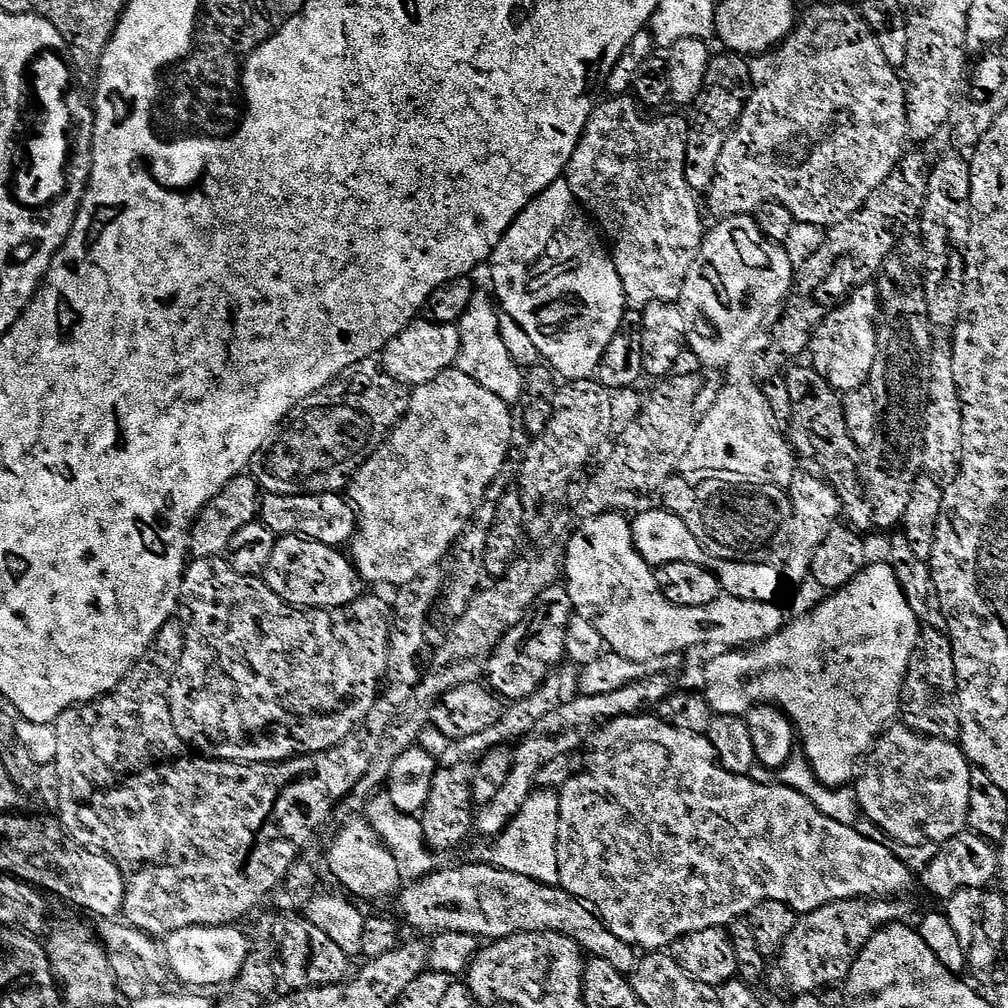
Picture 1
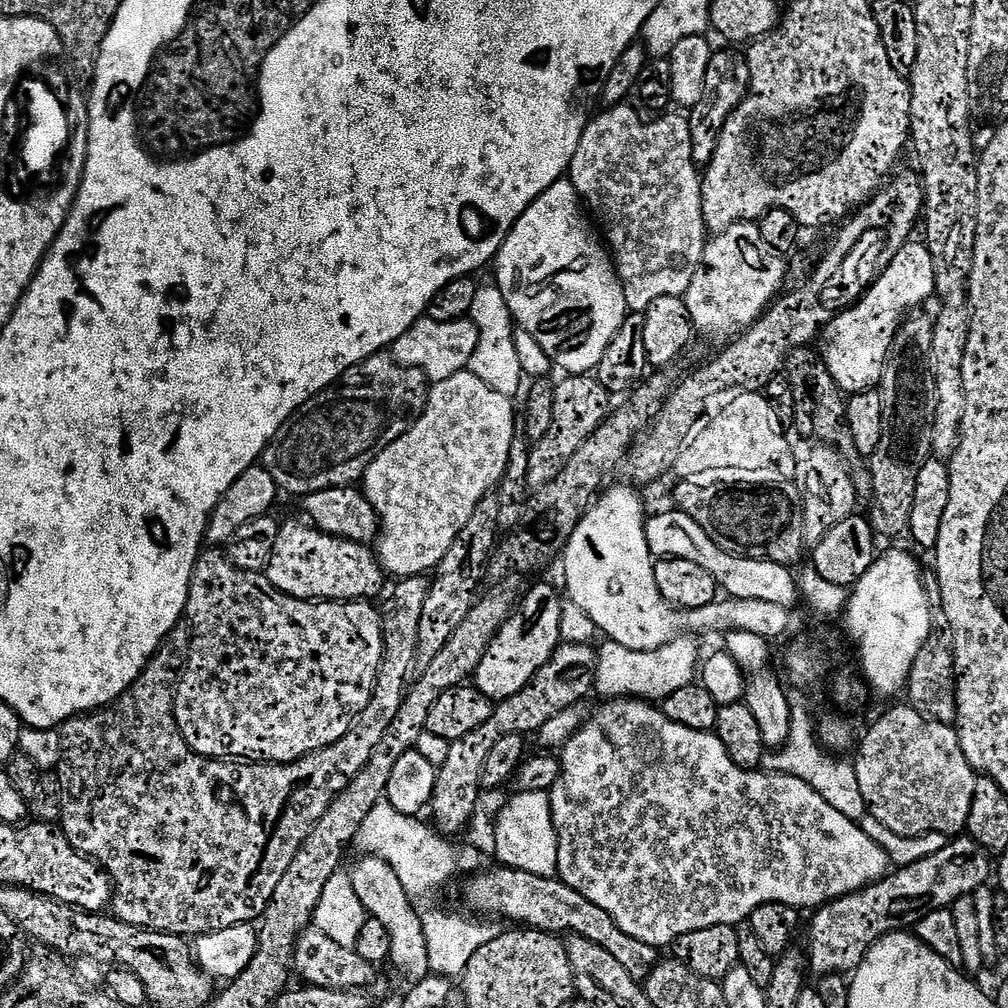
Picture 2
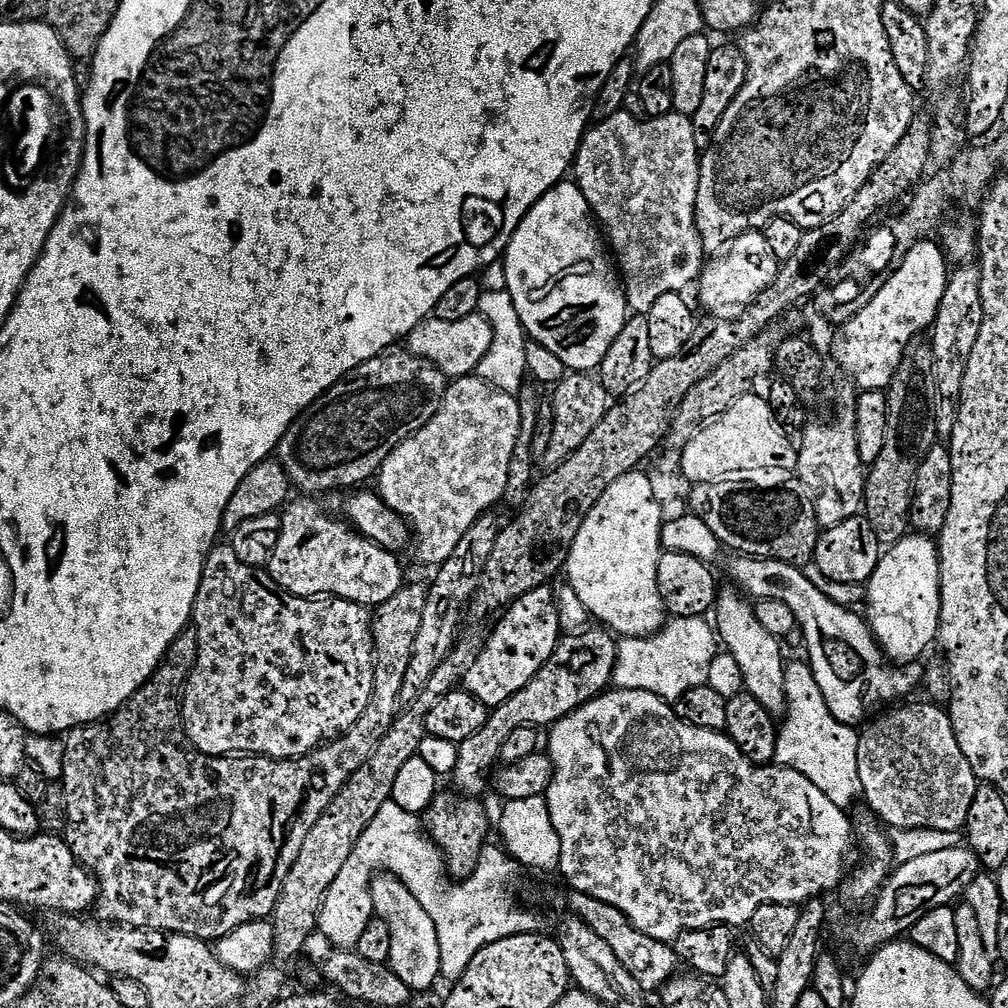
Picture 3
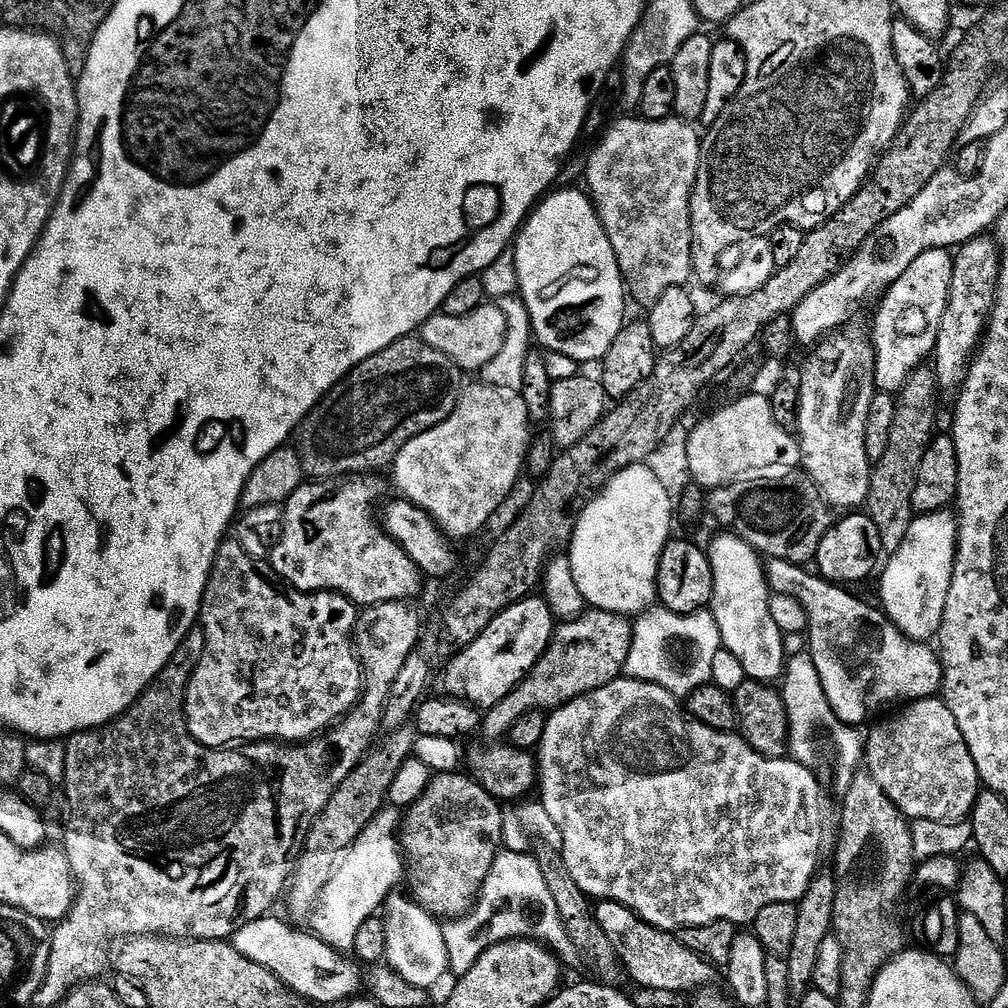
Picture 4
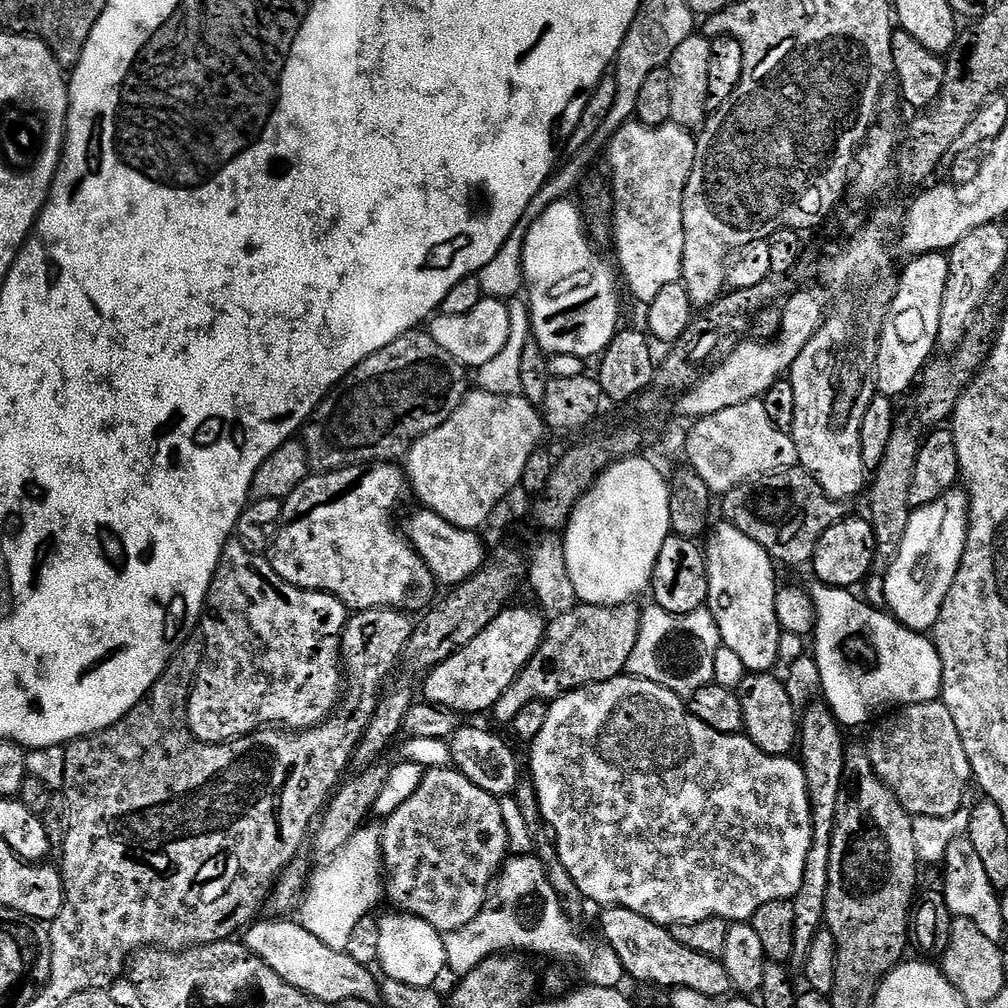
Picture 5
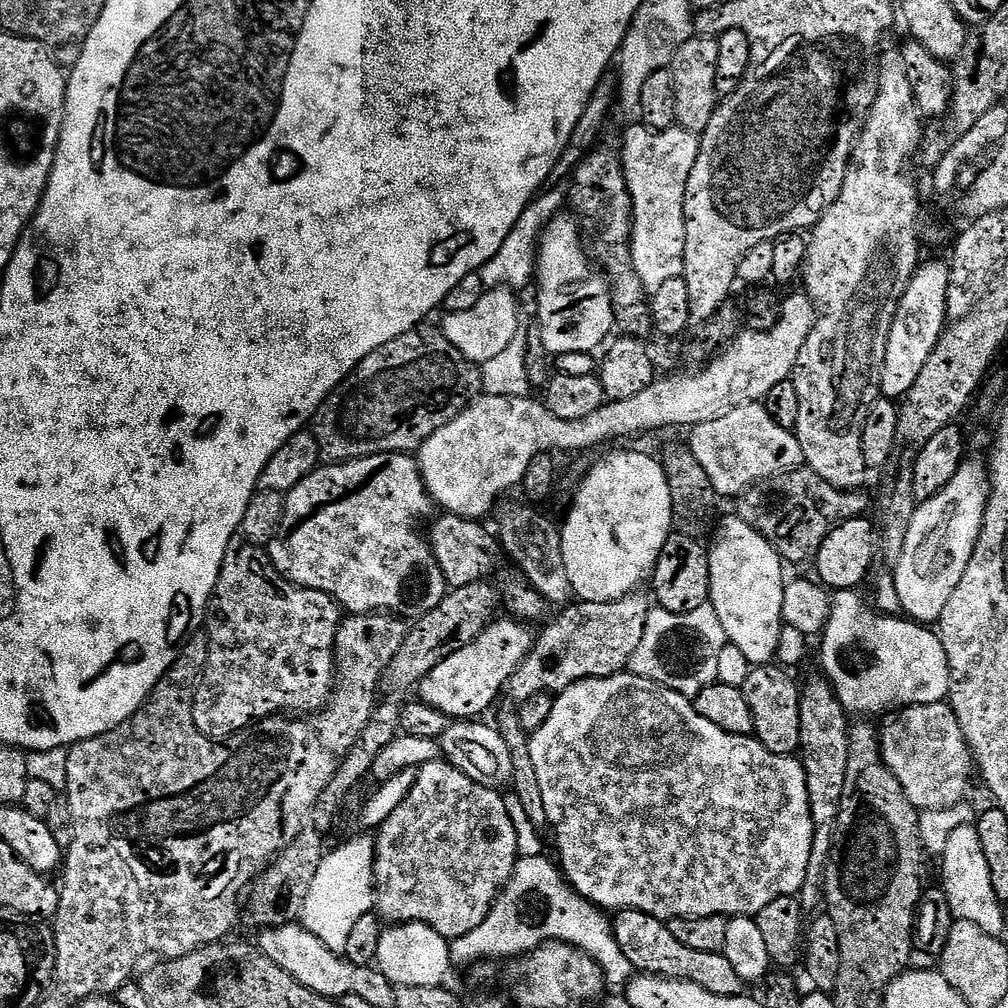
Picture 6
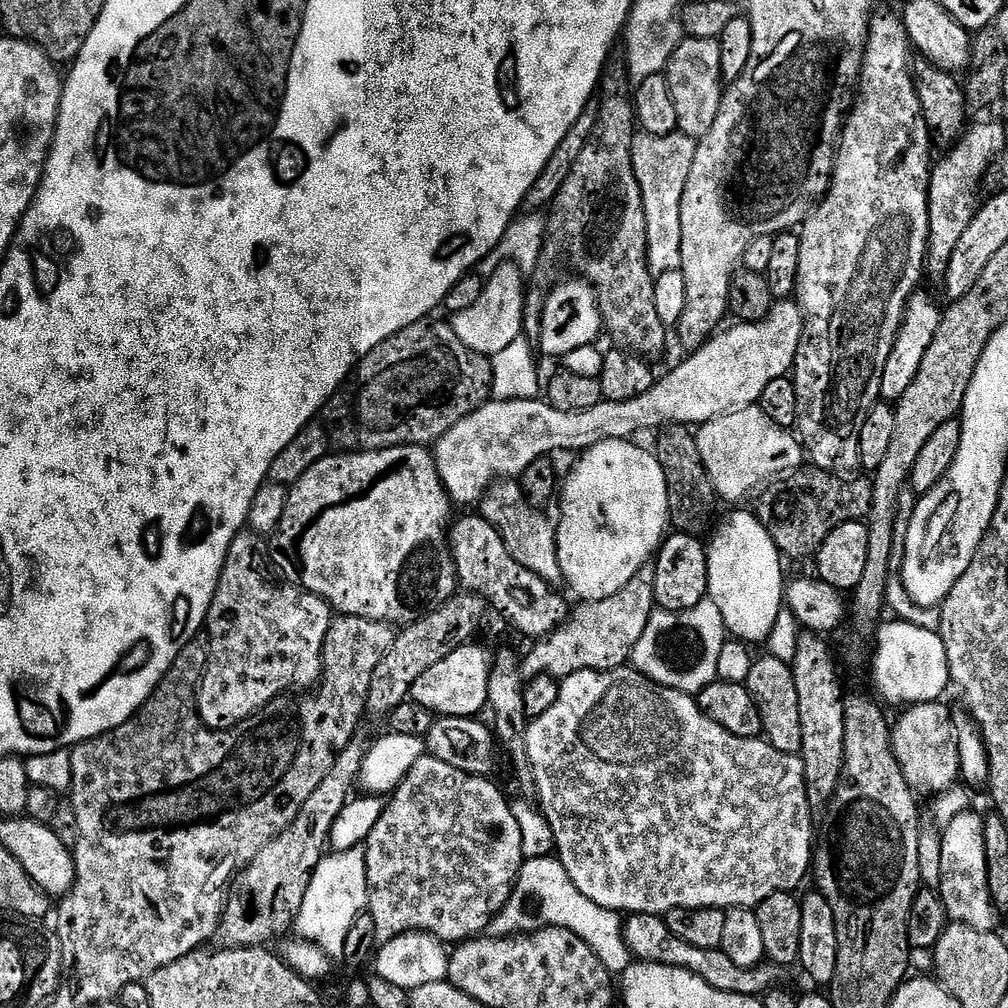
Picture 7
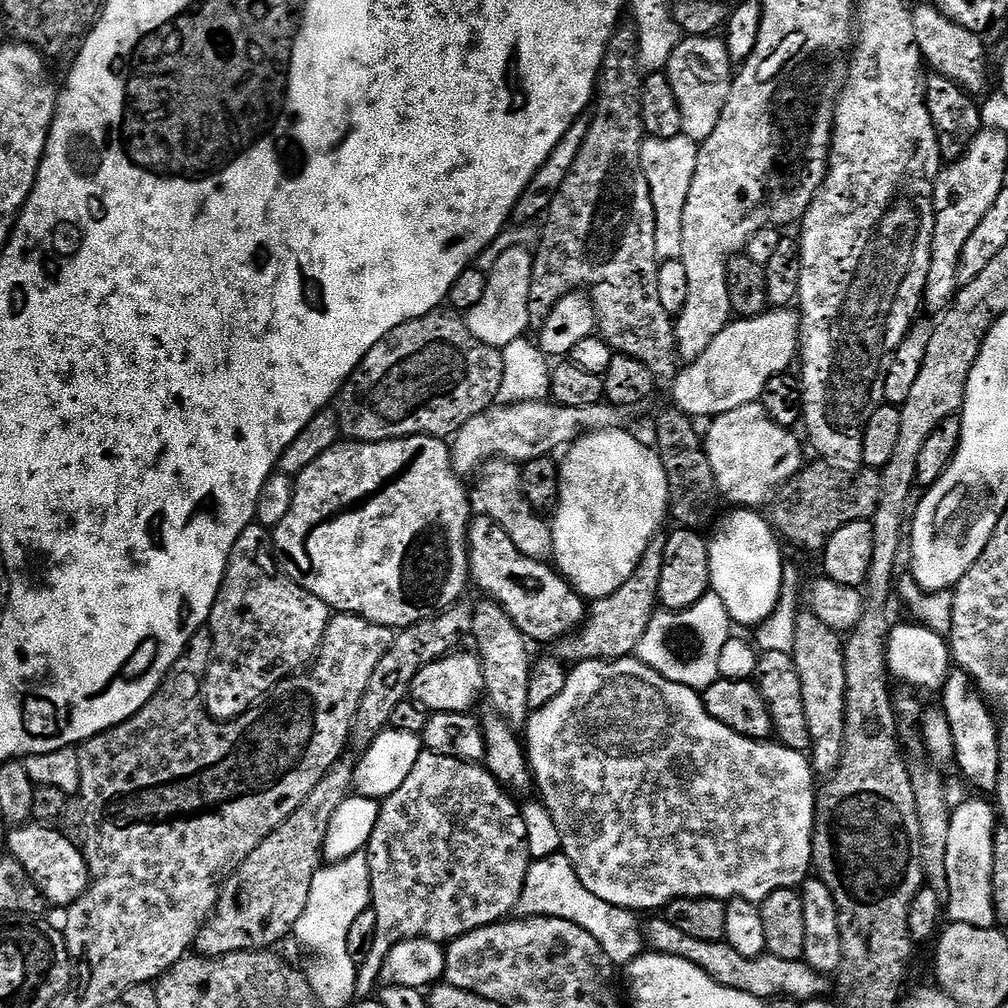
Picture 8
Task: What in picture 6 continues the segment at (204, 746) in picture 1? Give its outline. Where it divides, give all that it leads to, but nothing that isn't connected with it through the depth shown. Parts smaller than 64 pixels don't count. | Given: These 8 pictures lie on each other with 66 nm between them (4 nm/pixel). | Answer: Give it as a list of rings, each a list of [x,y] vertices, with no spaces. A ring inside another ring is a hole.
[[[233,542],[228,546],[228,553],[220,571],[220,577],[212,591],[212,602],[208,605],[206,629],[208,628],[208,644],[206,643],[206,663],[202,669],[202,683],[196,689],[194,702],[194,722],[202,734],[212,740],[223,741],[231,738],[253,724],[267,720],[277,714],[315,714],[321,708],[328,707],[334,691],[334,653],[336,650],[336,635],[342,623],[342,609],[331,596],[324,592],[316,592],[313,588],[299,588],[291,584],[274,566],[271,556],[263,547],[247,542]]]

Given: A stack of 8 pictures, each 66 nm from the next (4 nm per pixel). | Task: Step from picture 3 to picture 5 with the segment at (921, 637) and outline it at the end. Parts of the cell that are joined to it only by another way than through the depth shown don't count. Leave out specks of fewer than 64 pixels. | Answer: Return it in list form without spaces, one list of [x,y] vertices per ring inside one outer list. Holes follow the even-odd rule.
[[[953,490],[942,494],[934,502],[915,509],[906,526],[906,538],[896,559],[887,565],[888,573],[884,576],[884,600],[887,611],[895,616],[896,621],[905,624],[910,630],[931,633],[938,622],[938,614],[944,605],[944,599],[950,594],[950,586],[960,569],[964,547],[968,541],[968,494],[964,490]]]

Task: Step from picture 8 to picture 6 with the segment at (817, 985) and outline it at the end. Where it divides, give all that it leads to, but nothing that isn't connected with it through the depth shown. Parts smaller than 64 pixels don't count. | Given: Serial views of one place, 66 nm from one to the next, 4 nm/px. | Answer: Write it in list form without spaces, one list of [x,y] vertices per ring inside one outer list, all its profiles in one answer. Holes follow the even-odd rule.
[[[620,910],[614,916],[614,931],[618,946],[622,946],[622,954],[626,954],[626,958],[630,958],[632,967],[637,973],[694,982],[698,986],[702,986],[702,990],[710,990],[710,994],[718,994],[719,996],[745,995],[745,981],[740,980],[738,974],[734,974],[734,966],[730,966],[730,958],[726,958],[723,952],[706,954],[702,950],[690,950],[690,946],[682,946],[682,942],[678,942],[678,938],[674,938],[674,934],[670,934],[668,925],[663,920],[648,916],[644,912]]]

